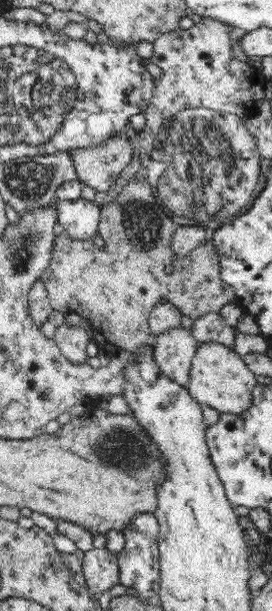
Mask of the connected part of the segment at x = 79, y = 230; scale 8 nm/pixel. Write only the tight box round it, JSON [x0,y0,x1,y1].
[55,197,106,249]

